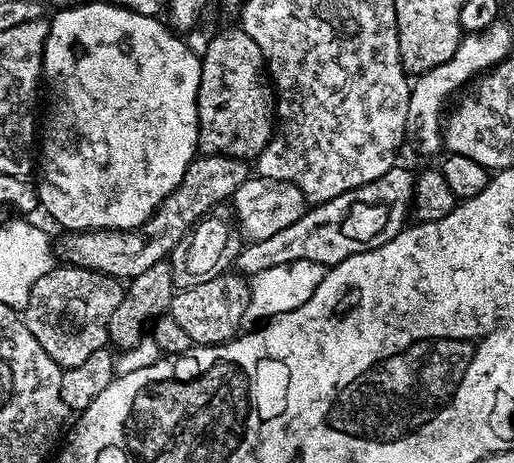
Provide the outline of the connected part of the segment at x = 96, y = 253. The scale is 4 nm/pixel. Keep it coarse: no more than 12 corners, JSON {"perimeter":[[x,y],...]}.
{"perimeter":[[202,155],[131,231],[72,231],[63,264],[140,277],[251,178]]}

